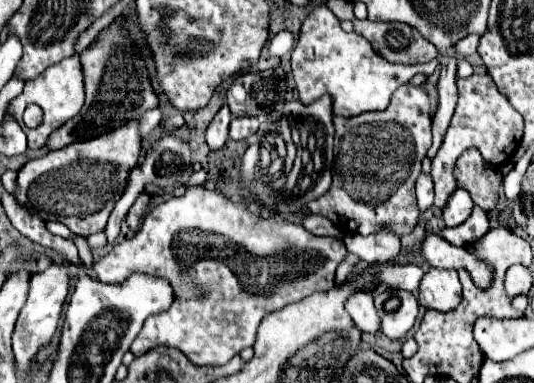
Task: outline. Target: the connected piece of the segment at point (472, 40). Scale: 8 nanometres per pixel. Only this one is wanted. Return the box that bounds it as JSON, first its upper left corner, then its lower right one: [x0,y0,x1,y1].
[455,35,479,57]

